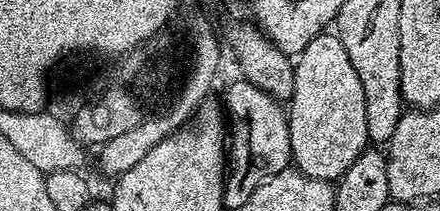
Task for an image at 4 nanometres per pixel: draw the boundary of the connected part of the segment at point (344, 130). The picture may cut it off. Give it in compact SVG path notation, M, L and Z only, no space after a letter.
M322 32L314 36L309 44L296 55L293 68L293 97L288 99L289 135L291 136L292 165L307 176L332 183L342 178L359 160L359 156L370 145L367 136L367 104L363 100L363 84L351 65L351 56L343 48L341 39L333 32Z

